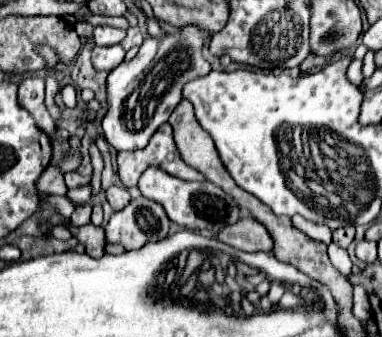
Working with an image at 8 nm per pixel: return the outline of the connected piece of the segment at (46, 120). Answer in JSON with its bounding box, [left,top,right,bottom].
[18,74,56,134]

